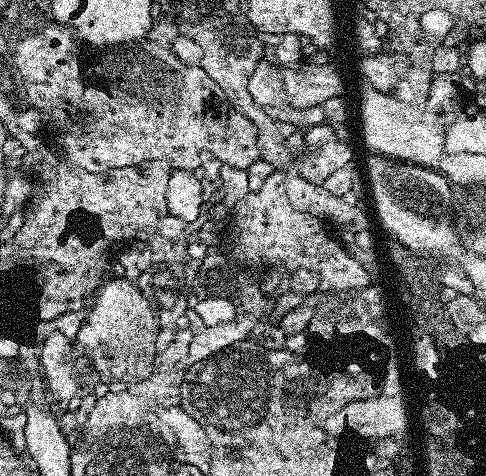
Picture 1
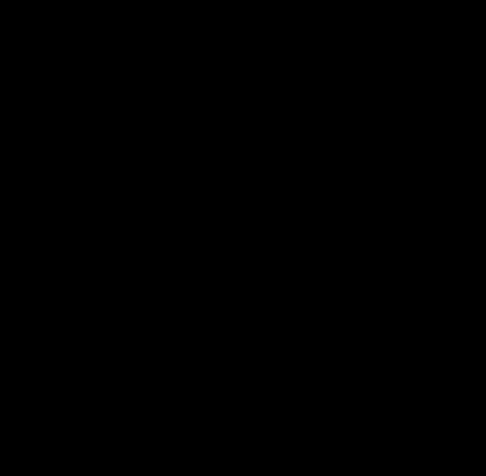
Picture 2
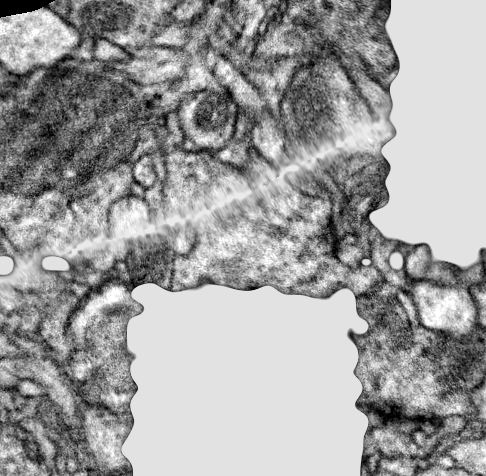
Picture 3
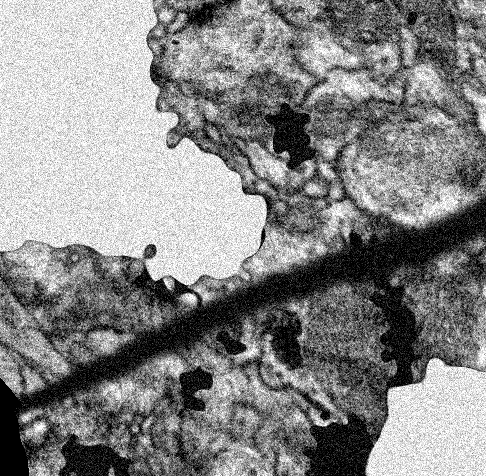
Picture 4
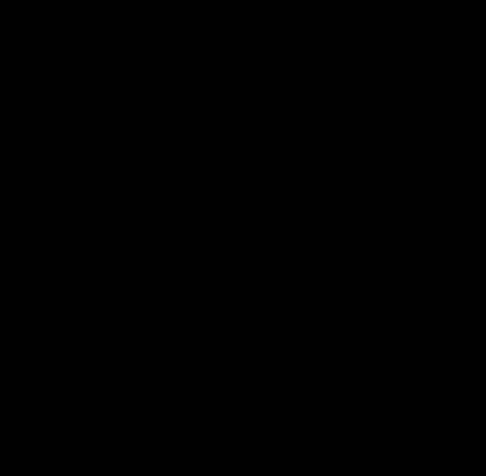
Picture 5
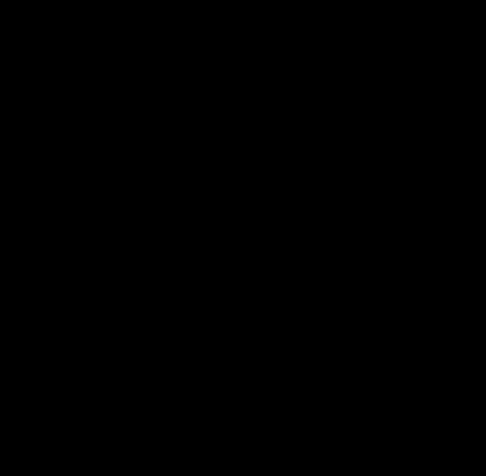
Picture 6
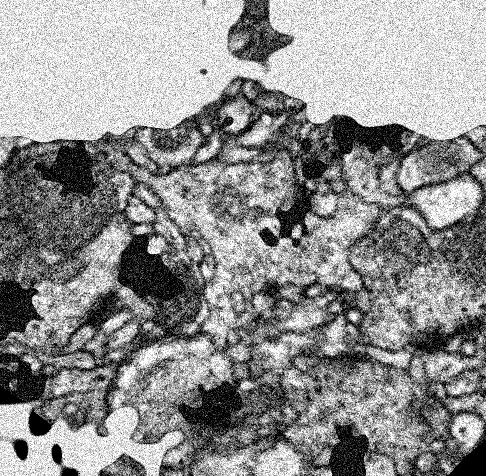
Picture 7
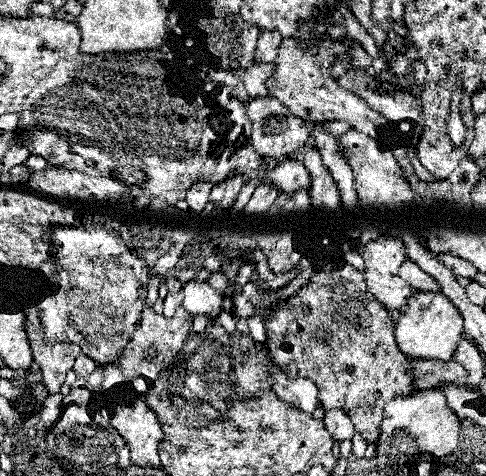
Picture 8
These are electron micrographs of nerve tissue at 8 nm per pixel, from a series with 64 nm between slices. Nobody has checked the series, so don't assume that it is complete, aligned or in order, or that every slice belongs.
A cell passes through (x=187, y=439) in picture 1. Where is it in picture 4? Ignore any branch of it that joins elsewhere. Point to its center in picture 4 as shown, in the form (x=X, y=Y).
(x=319, y=50)

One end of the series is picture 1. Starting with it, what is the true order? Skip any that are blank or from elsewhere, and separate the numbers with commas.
1, 8, 4, 3, 7

